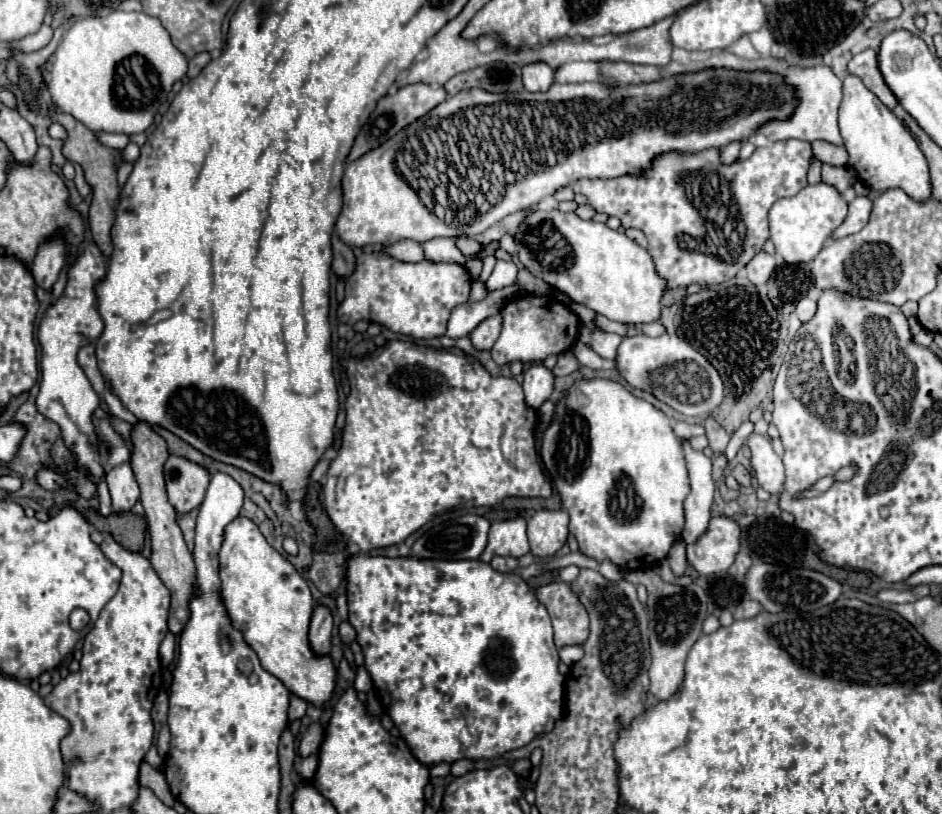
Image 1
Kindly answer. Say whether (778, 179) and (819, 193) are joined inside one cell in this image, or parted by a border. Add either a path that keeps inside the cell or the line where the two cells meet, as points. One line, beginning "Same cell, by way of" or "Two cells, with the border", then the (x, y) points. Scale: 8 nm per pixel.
Two cells, with the border (769, 239), (769, 213), (772, 206), (782, 198), (796, 196), (802, 188), (809, 185)

